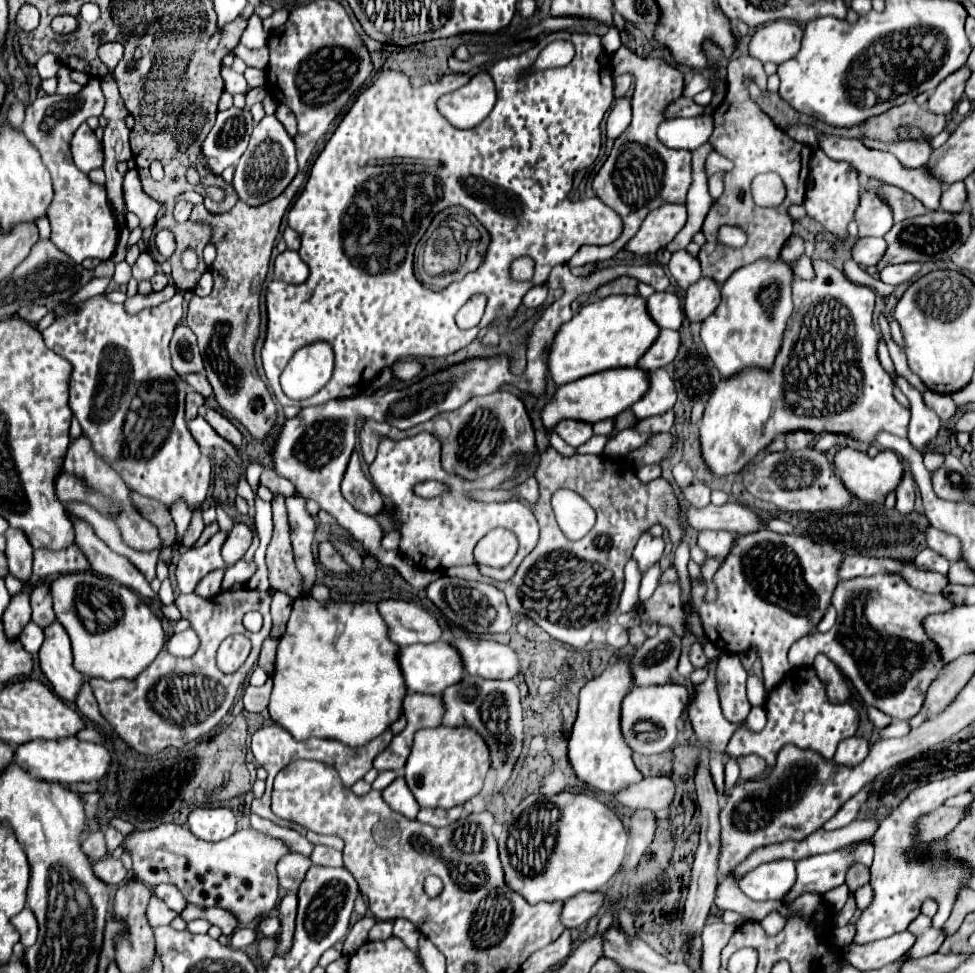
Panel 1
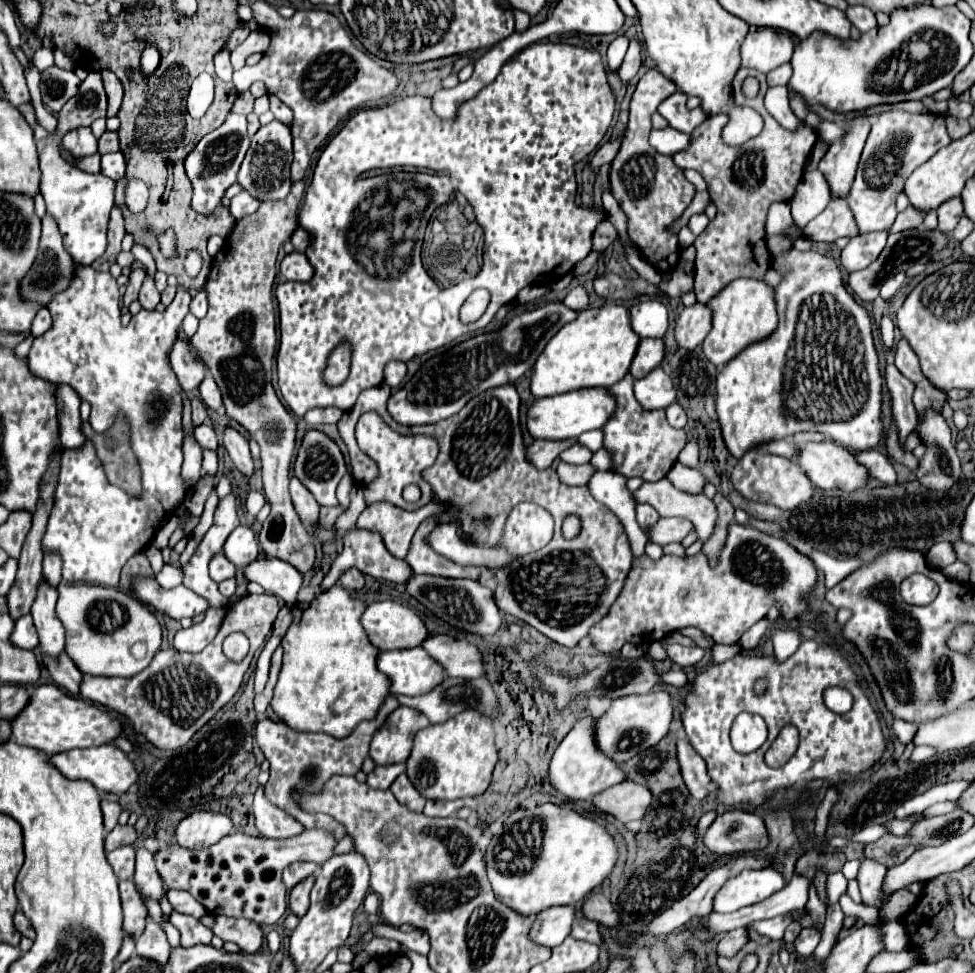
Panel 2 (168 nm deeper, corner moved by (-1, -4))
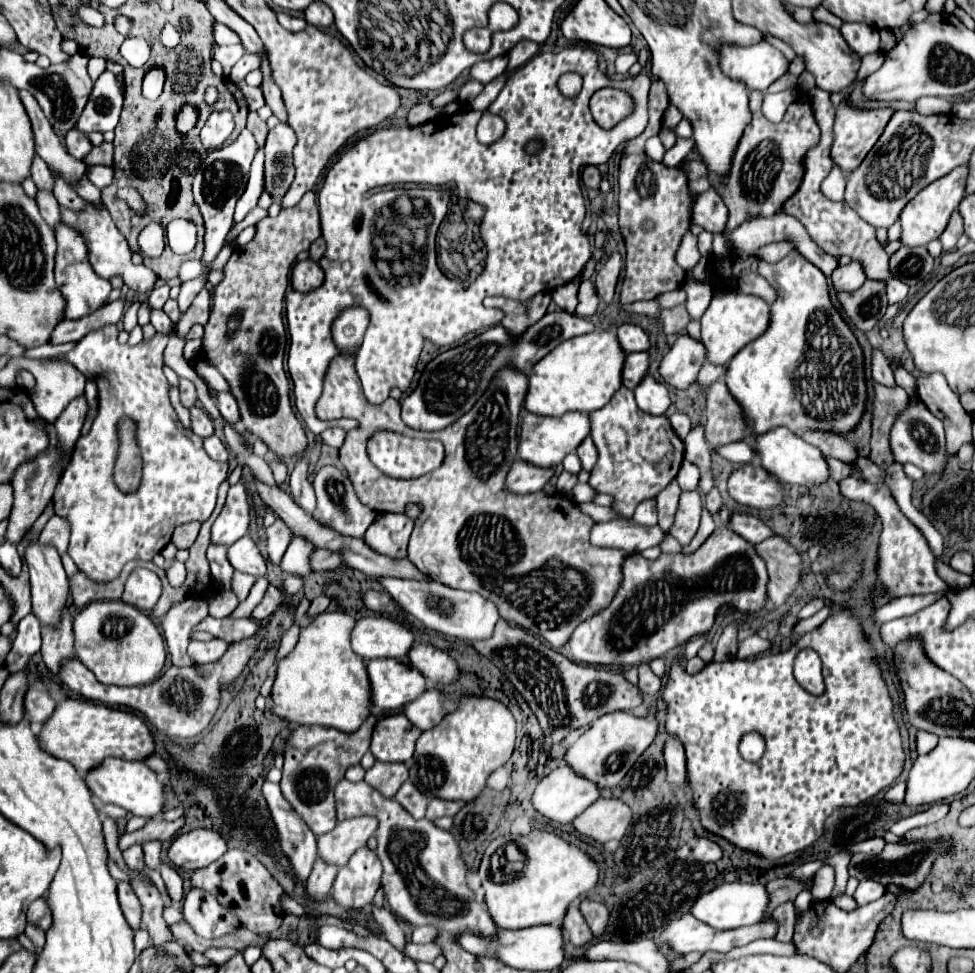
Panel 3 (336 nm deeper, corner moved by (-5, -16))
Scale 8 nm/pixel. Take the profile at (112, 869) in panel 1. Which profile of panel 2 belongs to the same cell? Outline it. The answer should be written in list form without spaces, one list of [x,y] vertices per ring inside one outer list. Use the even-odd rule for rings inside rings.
[[[121,846],[107,854],[107,862],[115,870],[115,876],[119,880],[133,878],[133,866],[135,866],[135,850],[133,846]]]

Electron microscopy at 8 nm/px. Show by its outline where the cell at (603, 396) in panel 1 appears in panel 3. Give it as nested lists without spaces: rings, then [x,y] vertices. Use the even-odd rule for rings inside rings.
[[[569,412],[569,416],[561,416],[557,420],[547,418],[547,416],[525,414],[523,422],[521,422],[519,456],[521,456],[521,460],[525,460],[533,466],[553,468],[553,466],[561,464],[569,452],[575,452],[585,436],[589,436],[589,416],[587,414]]]

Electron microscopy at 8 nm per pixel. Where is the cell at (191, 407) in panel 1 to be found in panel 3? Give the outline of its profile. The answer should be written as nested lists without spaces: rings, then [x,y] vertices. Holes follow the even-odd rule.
[[[201,406],[191,408],[191,430],[201,438],[213,436],[213,420]]]

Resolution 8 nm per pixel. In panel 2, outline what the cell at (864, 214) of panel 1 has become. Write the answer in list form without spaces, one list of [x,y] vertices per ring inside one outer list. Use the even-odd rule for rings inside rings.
[[[891,110],[873,120],[853,188],[847,196],[847,204],[855,216],[859,234],[891,232],[897,216],[895,198],[903,190],[905,180],[917,166],[927,162],[939,148],[947,146],[949,142],[951,138],[947,136],[945,120],[941,114],[909,114]]]

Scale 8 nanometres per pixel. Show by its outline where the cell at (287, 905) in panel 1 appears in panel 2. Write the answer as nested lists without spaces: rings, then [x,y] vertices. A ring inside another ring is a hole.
[[[309,876],[307,880],[299,882],[291,892],[289,892],[289,908],[295,916],[303,916],[309,908],[309,892],[313,888],[313,876]]]

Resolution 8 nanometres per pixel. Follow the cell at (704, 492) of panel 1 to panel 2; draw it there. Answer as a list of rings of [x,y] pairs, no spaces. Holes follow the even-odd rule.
[[[675,464],[669,472],[669,482],[681,490],[681,492],[689,492],[689,494],[701,494],[703,488],[705,488],[705,478],[701,476],[699,470],[693,470],[693,468],[687,468],[683,464]]]

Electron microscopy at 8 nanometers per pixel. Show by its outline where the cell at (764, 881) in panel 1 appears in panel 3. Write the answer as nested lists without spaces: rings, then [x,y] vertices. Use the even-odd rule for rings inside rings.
[[[733,882],[733,884],[721,884],[715,890],[707,892],[705,896],[701,896],[693,908],[691,914],[709,924],[711,928],[723,932],[723,930],[733,930],[733,928],[741,928],[741,926],[749,926],[749,924],[757,924],[767,908],[767,898],[769,894],[765,892],[763,884],[743,884],[743,882]]]

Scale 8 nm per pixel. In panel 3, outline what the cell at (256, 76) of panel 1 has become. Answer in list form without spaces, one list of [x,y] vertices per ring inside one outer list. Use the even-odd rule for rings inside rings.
[[[245,80],[236,83],[236,86],[242,94],[245,94],[245,100],[249,104],[249,110],[259,110],[265,104],[261,88],[251,88],[251,86],[246,84]]]

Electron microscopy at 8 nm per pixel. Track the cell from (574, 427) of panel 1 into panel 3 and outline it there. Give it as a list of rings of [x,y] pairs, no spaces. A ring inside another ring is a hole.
[[[515,460],[505,478],[505,486],[513,494],[533,494],[533,492],[539,492],[543,484],[549,482],[551,476],[553,476],[553,470],[549,468],[533,468],[523,460]]]

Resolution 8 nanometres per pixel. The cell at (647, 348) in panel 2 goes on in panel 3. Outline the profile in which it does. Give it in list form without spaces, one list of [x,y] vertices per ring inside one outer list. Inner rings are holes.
[[[647,352],[627,354],[625,364],[623,364],[623,372],[621,372],[623,386],[633,390],[643,380],[643,376],[647,374],[647,366],[649,366],[649,354]]]

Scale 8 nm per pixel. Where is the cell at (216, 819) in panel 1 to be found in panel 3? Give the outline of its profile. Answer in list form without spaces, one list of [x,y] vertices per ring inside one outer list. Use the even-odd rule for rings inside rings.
[[[197,828],[185,834],[179,834],[169,846],[169,860],[175,868],[183,868],[195,872],[199,868],[209,866],[219,856],[227,852],[225,840],[207,828]]]

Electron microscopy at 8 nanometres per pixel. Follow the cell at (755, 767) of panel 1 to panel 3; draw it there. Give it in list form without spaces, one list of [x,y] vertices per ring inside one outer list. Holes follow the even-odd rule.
[[[785,902],[781,904],[775,912],[773,912],[773,920],[777,922],[777,934],[775,939],[781,942],[791,942],[795,927],[795,908],[793,902]]]

